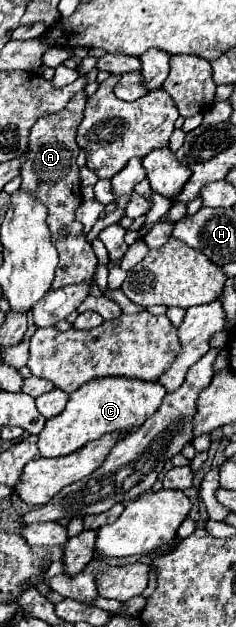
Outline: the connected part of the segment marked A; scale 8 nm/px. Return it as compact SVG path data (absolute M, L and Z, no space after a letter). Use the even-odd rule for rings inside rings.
M77 92L69 104L55 114L41 116L29 134L29 156L25 164L21 164L21 190L29 190L37 196L39 202L43 202L49 208L47 224L51 230L51 238L55 248L59 250L59 266L55 270L53 288L79 284L83 280L93 278L97 256L91 248L91 244L85 240L83 224L75 220L75 212L81 206L81 180L79 180L79 166L77 166L77 154L79 146L75 142L77 126L83 120L87 96L85 92Z

